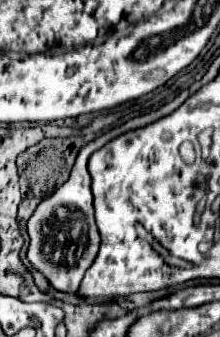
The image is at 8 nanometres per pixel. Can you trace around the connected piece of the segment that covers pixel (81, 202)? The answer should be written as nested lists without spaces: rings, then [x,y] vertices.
[[[151,111],[147,115],[135,117],[123,125],[117,125],[113,129],[109,129],[107,133],[103,133],[101,137],[93,139],[91,145],[85,145],[85,149],[79,151],[77,161],[71,169],[69,179],[45,201],[41,201],[35,209],[35,213],[29,217],[27,221],[27,233],[29,233],[29,247],[27,247],[27,259],[29,263],[41,271],[45,275],[45,279],[49,281],[49,285],[57,291],[63,293],[77,293],[79,283],[85,275],[85,271],[91,267],[97,251],[99,251],[99,231],[95,225],[95,217],[93,217],[93,193],[91,193],[91,175],[87,171],[87,161],[89,157],[101,149],[105,143],[109,143],[111,139],[115,139],[117,135],[129,131],[129,129],[137,129],[143,125],[149,125],[153,121],[157,121],[159,117],[163,117],[161,111]]]

